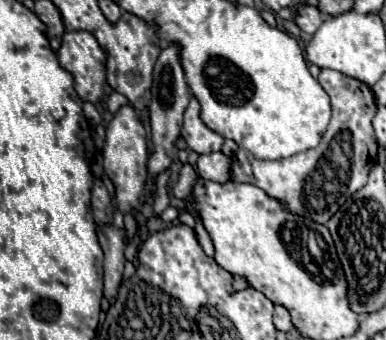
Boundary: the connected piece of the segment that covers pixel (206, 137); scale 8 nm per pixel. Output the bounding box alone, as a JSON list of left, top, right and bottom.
[182,97,224,153]

